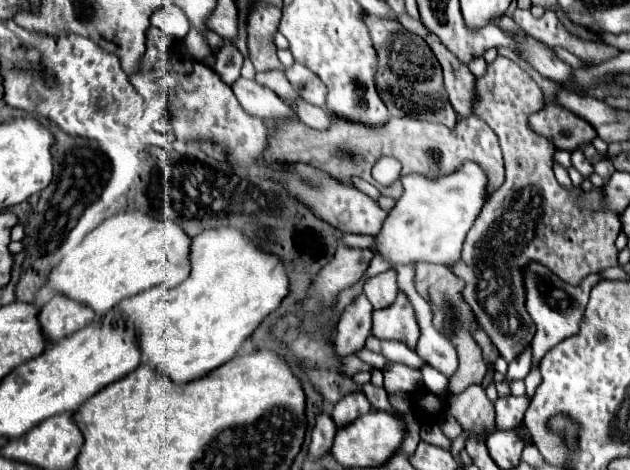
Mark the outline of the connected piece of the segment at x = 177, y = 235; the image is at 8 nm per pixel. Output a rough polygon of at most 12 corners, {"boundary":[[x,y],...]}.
{"boundary":[[170,218],[104,220],[48,288],[106,314],[190,276],[192,238]]}

